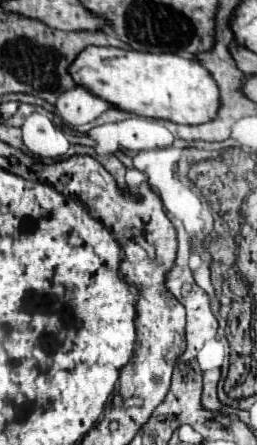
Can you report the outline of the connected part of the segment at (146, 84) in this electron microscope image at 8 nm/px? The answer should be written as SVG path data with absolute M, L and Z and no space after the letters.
M89 46L73 62L71 76L79 86L89 88L95 96L137 116L161 118L175 124L205 124L215 120L221 108L219 86L211 72L201 62L171 52L151 54Z

